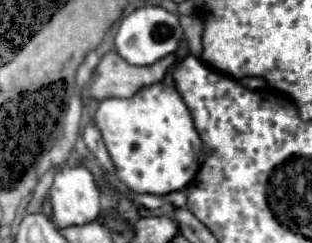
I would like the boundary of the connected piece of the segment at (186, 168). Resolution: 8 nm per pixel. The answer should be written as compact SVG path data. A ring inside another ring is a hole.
M164 82L148 86L132 98L104 98L94 118L114 162L116 178L132 192L166 196L184 190L208 156L180 92Z

